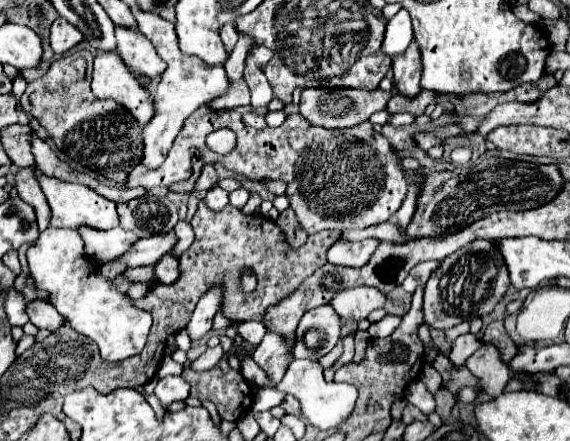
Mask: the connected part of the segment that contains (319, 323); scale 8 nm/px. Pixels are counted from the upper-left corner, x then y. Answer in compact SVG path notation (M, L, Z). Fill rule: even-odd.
M327 304L313 310L307 310L297 326L297 338L293 356L295 358L309 358L319 360L341 338L341 322L337 312Z

